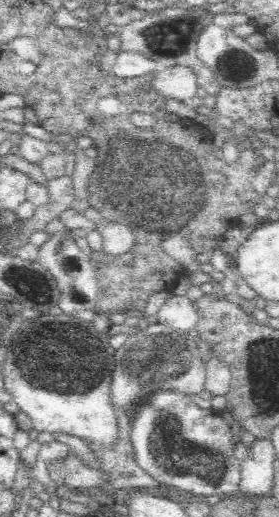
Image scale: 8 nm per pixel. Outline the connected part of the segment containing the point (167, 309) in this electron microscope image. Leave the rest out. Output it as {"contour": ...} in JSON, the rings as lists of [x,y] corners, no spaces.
{"contour":[[[175,294],[161,305],[156,314],[146,317],[146,321],[151,325],[152,321],[156,320],[176,332],[189,334],[194,334],[198,319],[198,313],[192,308],[192,301],[186,295]]]}

